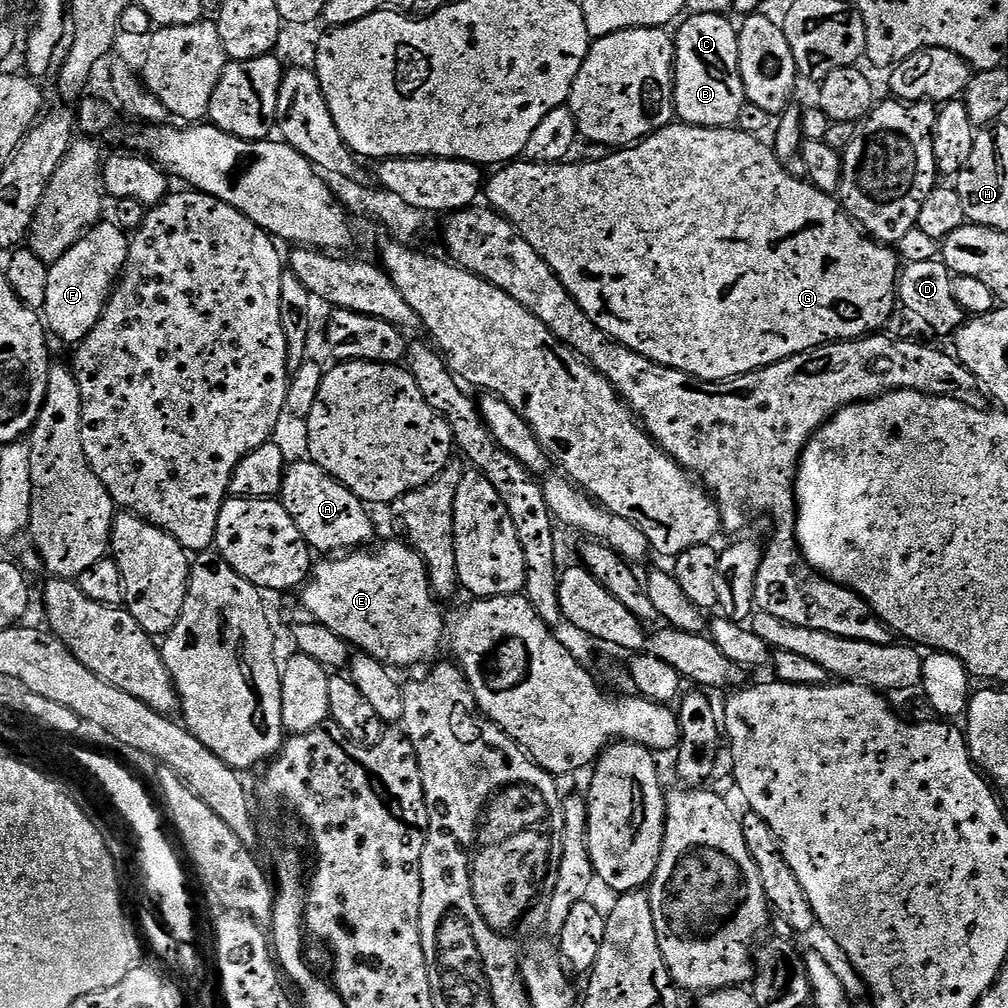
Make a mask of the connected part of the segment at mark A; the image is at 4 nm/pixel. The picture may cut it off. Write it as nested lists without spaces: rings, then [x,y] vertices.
[[[303,459],[297,464],[289,463],[285,467],[278,499],[294,518],[309,549],[316,554],[336,554],[341,550],[360,550],[371,545],[368,543],[371,542],[376,528],[368,517],[369,509],[364,501],[359,500],[347,486],[340,484],[312,463],[311,459]]]

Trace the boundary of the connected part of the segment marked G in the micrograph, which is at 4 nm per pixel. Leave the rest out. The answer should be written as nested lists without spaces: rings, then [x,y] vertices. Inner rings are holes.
[[[673,122],[667,124],[665,128],[658,129],[654,134],[650,134],[638,144],[609,151],[607,154],[604,154],[608,156],[602,157],[601,160],[588,160],[585,164],[572,164],[573,162],[565,162],[563,164],[509,163],[497,171],[500,172],[497,176],[489,175],[487,177],[486,200],[488,196],[489,201],[487,200],[487,203],[515,226],[522,234],[522,238],[526,238],[526,242],[530,242],[530,246],[534,246],[534,250],[538,250],[538,254],[552,267],[554,274],[562,282],[562,286],[566,286],[566,290],[578,302],[578,306],[586,314],[586,318],[590,318],[590,322],[594,322],[594,326],[598,326],[598,330],[605,332],[610,339],[618,341],[622,346],[626,346],[638,354],[642,354],[648,360],[654,361],[655,364],[661,364],[667,368],[684,372],[686,375],[694,376],[698,380],[711,380],[713,382],[717,380],[732,380],[736,376],[744,376],[747,372],[765,368],[774,362],[782,362],[794,354],[802,354],[806,350],[817,348],[833,340],[858,340],[861,336],[879,333],[883,329],[880,327],[891,318],[892,307],[897,307],[898,304],[898,281],[902,271],[902,260],[899,260],[892,253],[893,249],[889,245],[871,239],[868,233],[863,231],[860,225],[856,223],[855,219],[844,211],[839,199],[835,195],[818,190],[807,179],[797,178],[788,174],[782,168],[781,163],[778,162],[776,152],[773,149],[768,149],[762,141],[763,139],[760,136],[751,136],[750,134],[741,132],[735,126],[730,128],[703,128],[702,126],[694,126],[693,124]]]

